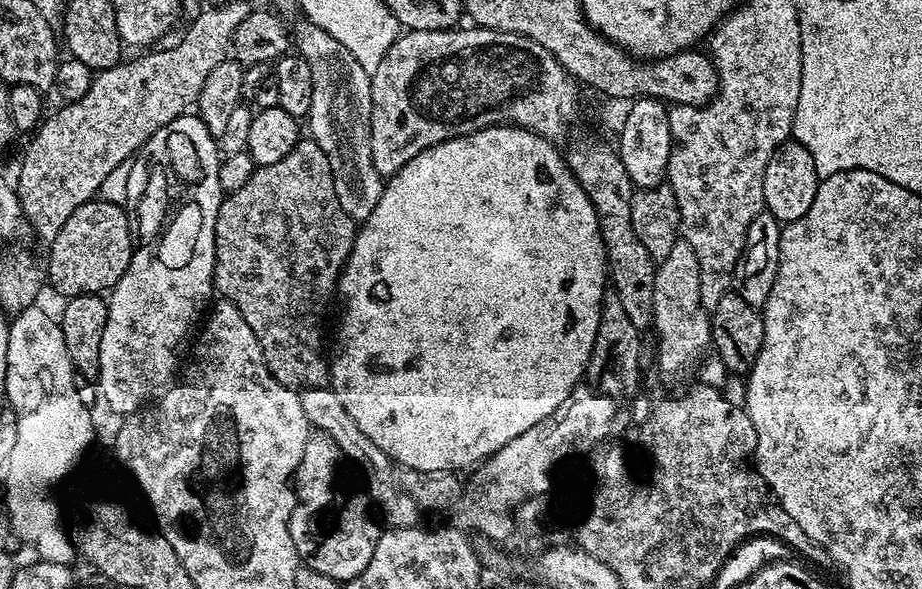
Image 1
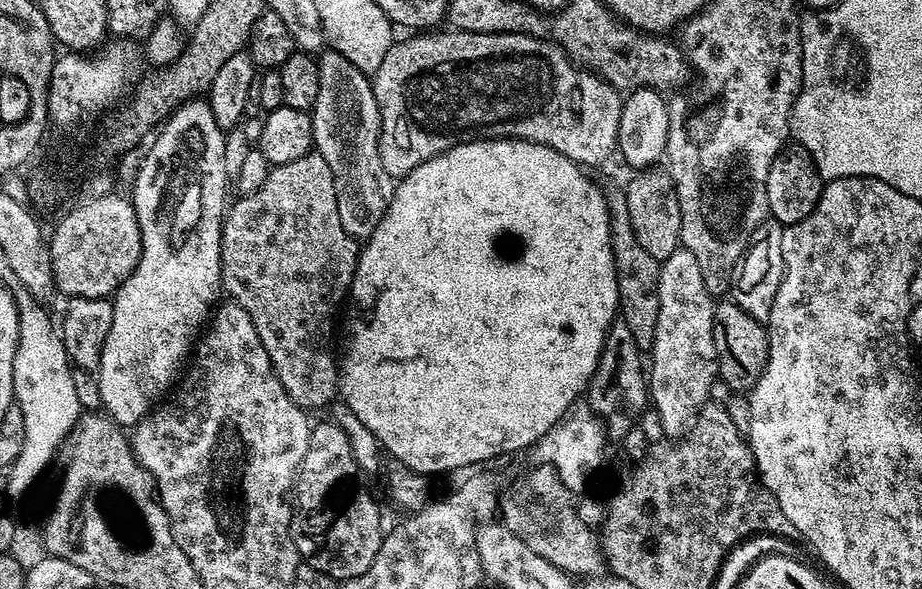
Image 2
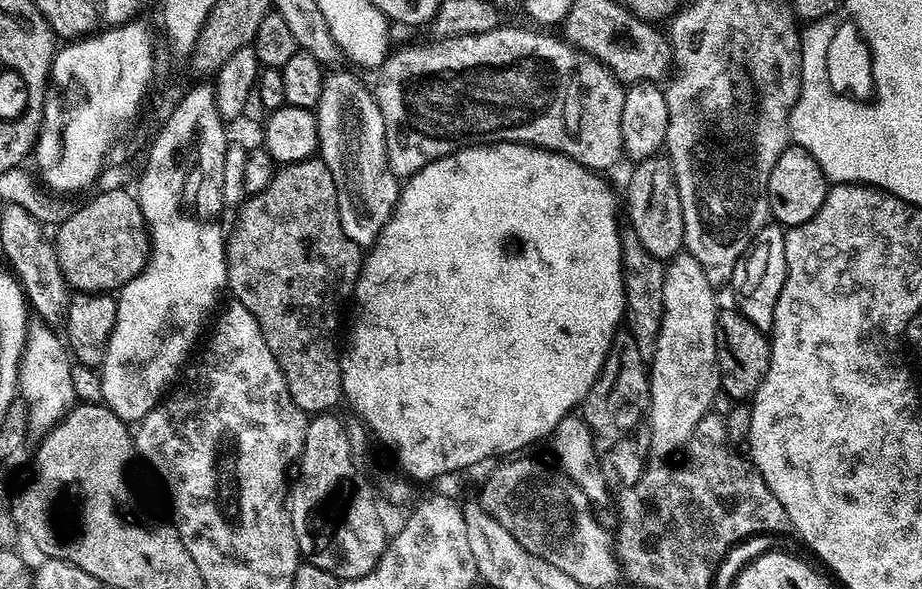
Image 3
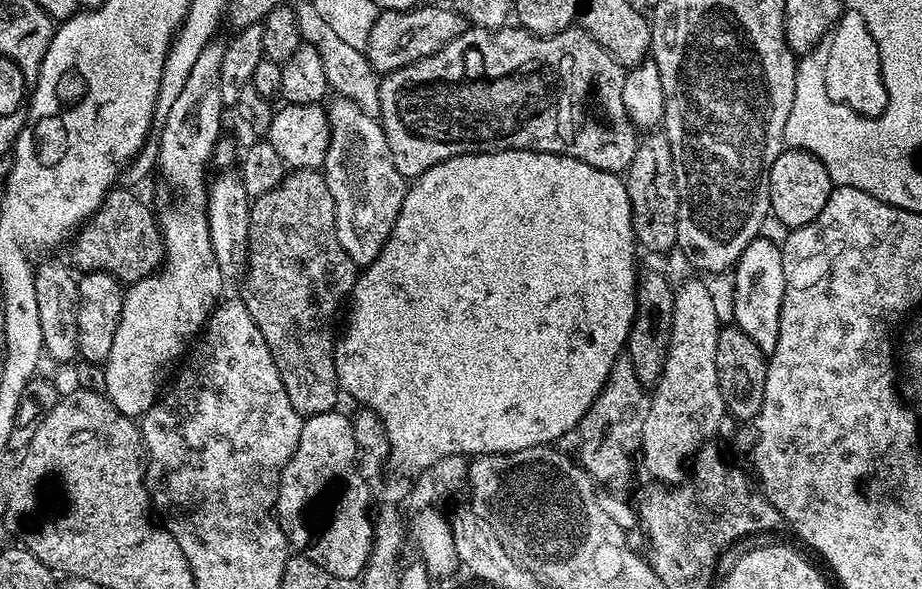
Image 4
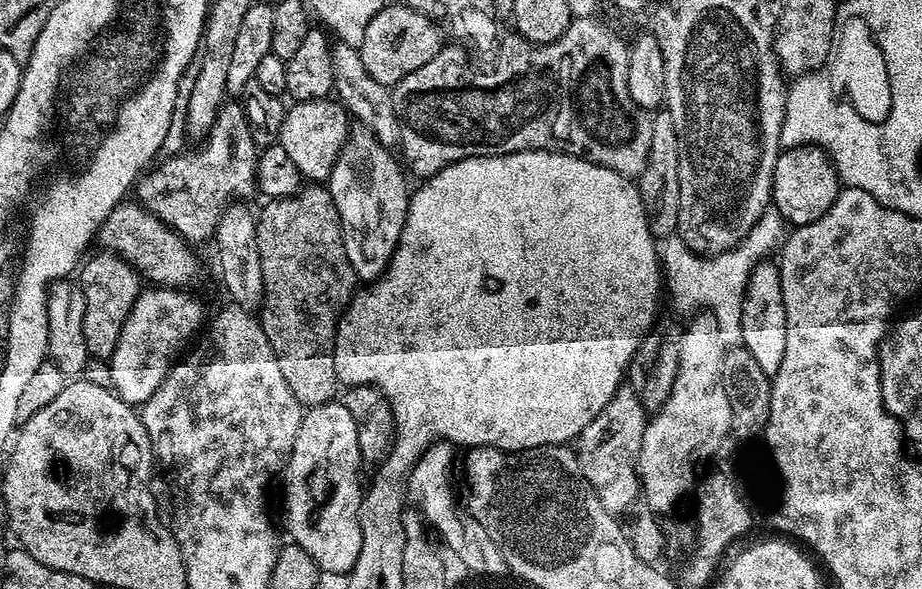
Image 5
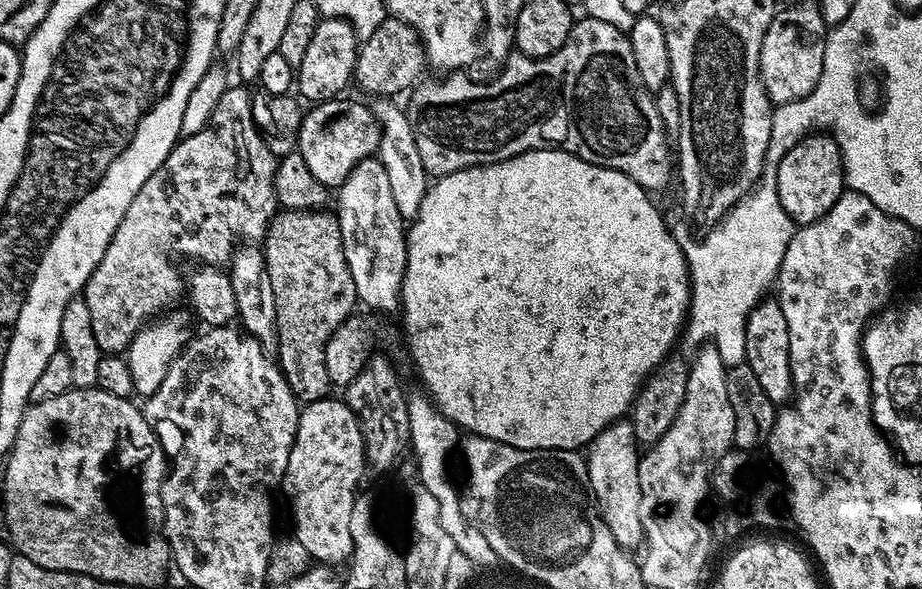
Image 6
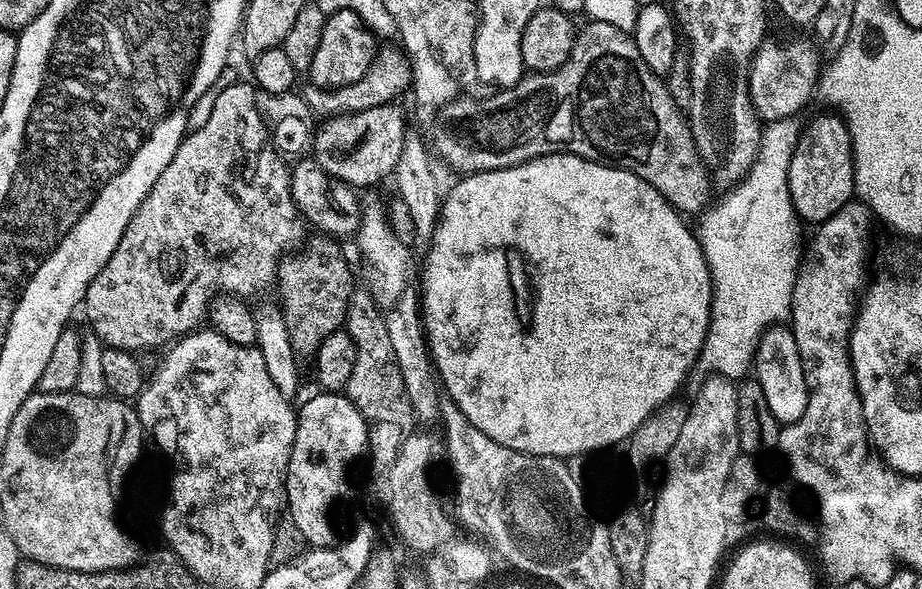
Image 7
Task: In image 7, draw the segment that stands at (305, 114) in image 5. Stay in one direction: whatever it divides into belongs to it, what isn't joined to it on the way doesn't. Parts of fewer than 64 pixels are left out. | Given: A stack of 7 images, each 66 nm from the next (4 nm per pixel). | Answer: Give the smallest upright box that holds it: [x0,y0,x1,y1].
[314,103,406,188]

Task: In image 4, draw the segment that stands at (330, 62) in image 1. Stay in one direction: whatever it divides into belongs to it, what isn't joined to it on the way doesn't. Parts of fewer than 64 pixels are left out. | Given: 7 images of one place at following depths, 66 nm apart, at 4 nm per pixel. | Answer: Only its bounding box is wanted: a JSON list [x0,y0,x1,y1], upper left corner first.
[322,100,406,268]

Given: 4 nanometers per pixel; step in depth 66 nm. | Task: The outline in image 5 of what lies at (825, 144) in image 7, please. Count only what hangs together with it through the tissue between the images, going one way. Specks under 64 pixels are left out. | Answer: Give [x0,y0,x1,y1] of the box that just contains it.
[771,144,842,226]

